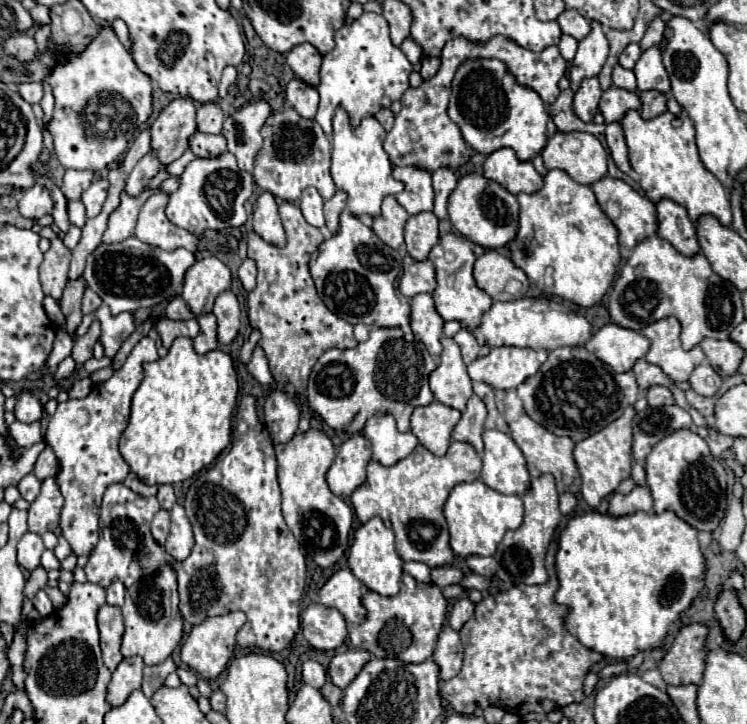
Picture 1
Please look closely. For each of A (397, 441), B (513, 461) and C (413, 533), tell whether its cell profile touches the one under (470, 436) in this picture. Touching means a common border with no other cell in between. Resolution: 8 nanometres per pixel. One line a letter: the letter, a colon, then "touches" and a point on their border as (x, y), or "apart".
A: apart
B: touches (482, 442)
C: touches (468, 444)

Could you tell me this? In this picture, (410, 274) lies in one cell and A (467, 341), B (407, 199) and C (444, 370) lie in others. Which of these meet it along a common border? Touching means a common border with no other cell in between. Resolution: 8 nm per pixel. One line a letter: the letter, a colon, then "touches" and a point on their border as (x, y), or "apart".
A: apart
B: apart
C: apart

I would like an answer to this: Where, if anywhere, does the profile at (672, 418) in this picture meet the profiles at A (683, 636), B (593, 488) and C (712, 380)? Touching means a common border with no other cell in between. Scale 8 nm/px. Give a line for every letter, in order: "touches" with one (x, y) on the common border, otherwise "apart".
A: apart
B: touches (633, 437)
C: apart

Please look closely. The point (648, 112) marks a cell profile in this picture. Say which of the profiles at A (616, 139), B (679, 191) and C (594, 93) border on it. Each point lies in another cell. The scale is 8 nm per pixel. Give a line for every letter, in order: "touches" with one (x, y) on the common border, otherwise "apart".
A: apart
B: touches (651, 118)
C: apart

